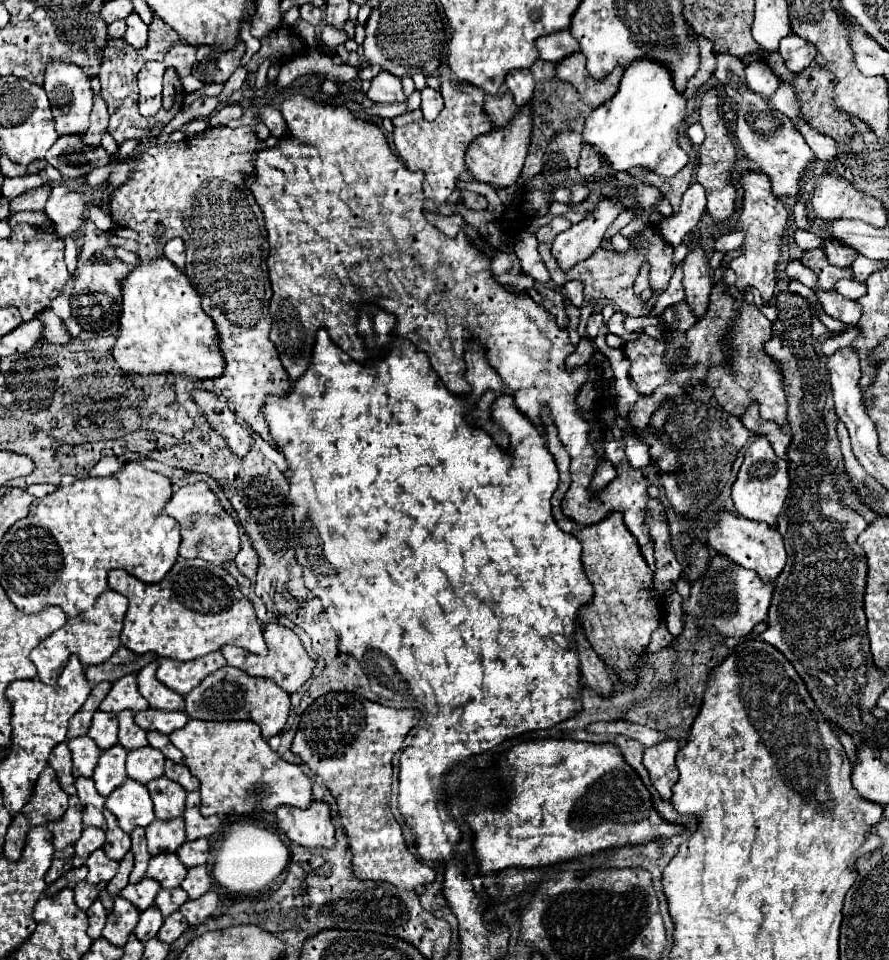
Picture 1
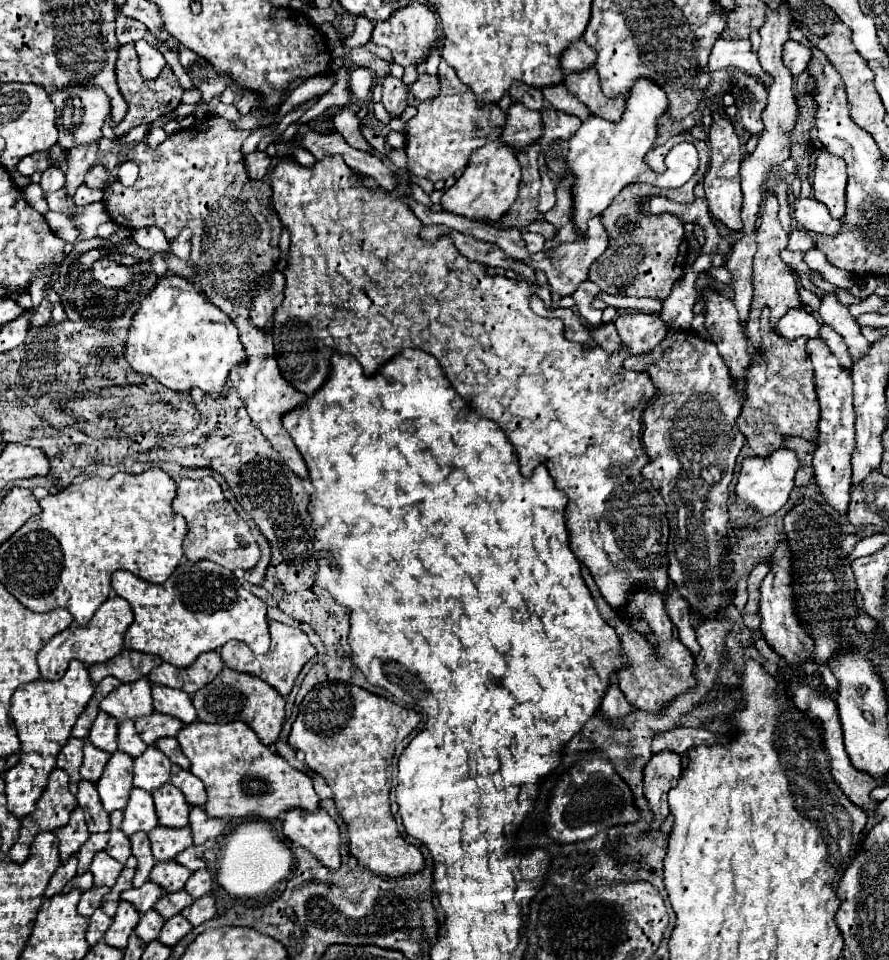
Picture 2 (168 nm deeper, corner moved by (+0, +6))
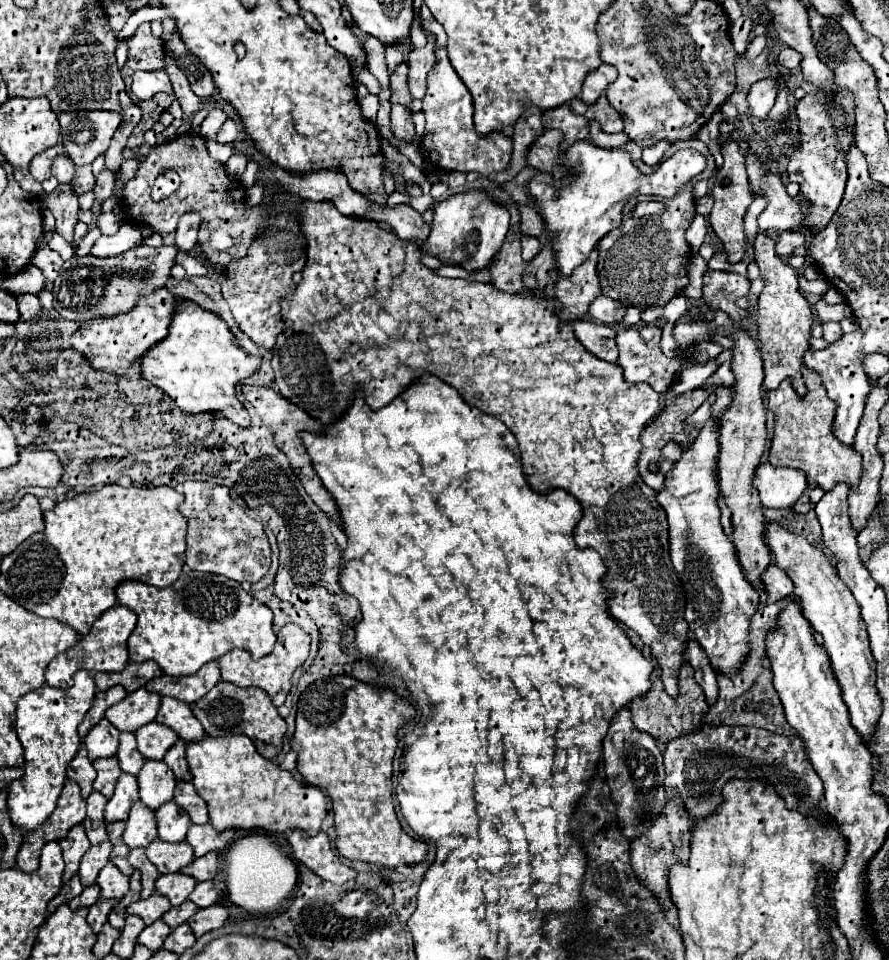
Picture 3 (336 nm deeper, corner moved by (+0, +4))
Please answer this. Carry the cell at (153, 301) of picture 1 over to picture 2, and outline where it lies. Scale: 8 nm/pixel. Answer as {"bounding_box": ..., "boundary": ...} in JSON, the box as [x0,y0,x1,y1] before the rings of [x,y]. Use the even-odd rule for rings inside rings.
{"bounding_box":[124,273,246,393],"boundary":[[[172,273],[160,277],[152,293],[148,293],[144,301],[140,301],[140,309],[134,313],[132,327],[128,331],[124,359],[136,373],[152,375],[168,389],[184,393],[192,387],[200,387],[204,393],[216,393],[228,379],[230,369],[246,359],[246,351],[238,339],[236,325],[226,317],[226,313],[222,313],[218,307],[206,301],[206,297],[194,289],[192,281]]]}

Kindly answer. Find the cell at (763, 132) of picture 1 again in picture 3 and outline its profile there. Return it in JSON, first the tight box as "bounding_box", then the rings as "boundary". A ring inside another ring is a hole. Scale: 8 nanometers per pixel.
{"bounding_box":[748,77,776,119],"boundary":[[[774,77],[756,81],[752,85],[752,89],[748,93],[748,103],[750,103],[750,109],[752,109],[754,117],[766,119],[774,101],[776,101],[776,79]]]}

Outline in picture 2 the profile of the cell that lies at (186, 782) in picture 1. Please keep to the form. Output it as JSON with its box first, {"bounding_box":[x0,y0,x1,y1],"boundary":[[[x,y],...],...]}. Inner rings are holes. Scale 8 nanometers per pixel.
{"bounding_box":[170,767,206,805],"boundary":[[[172,767],[172,773],[170,773],[170,783],[176,785],[184,797],[186,797],[186,803],[190,805],[204,805],[206,803],[206,791],[204,791],[204,785],[198,777],[194,777],[190,771],[184,771],[180,767]]]}

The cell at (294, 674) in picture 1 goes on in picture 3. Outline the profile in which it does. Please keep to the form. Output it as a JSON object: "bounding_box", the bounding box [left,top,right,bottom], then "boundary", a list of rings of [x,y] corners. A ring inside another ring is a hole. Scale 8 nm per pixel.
{"bounding_box":[218,625,310,707],"boundary":[[[286,625],[278,631],[278,639],[276,639],[276,647],[270,655],[254,661],[250,659],[248,651],[242,651],[242,649],[232,649],[228,651],[226,655],[220,657],[218,665],[220,665],[220,673],[222,673],[222,679],[228,681],[228,683],[234,683],[238,687],[260,687],[268,693],[268,697],[272,699],[272,703],[276,707],[284,705],[286,701],[286,695],[290,691],[290,679],[292,679],[292,673],[296,671],[296,667],[300,667],[306,657],[310,653],[310,635],[300,627],[300,625]]]}

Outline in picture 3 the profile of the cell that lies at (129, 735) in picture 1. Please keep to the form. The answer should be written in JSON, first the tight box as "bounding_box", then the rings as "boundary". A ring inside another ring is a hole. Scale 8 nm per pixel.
{"bounding_box":[116,733,144,775],"boundary":[[[120,733],[120,747],[116,753],[120,761],[120,769],[130,775],[138,775],[140,767],[144,765],[144,757],[136,749],[136,737],[134,733]]]}

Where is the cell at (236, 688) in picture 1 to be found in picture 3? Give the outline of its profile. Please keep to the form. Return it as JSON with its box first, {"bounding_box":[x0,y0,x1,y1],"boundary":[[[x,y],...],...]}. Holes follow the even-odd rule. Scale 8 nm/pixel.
{"bounding_box":[194,681,286,759],"boundary":[[[220,681],[198,703],[194,703],[194,715],[210,737],[224,737],[234,733],[250,737],[264,759],[274,759],[282,749],[286,721],[278,715],[278,709],[268,701],[268,695],[260,689],[242,689],[232,683]]]}

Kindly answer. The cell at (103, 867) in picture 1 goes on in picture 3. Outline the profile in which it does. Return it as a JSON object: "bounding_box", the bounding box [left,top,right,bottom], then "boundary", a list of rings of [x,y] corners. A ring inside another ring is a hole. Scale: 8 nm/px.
{"bounding_box":[98,863,130,899],"boundary":[[[106,863],[106,867],[100,871],[98,881],[100,885],[100,895],[102,899],[122,899],[128,893],[130,887],[130,879],[126,875],[122,875],[120,871],[116,871],[114,863]]]}

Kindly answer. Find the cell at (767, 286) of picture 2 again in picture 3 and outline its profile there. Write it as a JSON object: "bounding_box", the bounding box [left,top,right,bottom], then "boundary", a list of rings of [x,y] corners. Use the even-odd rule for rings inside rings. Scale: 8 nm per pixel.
{"bounding_box":[754,235,812,395],"boundary":[[[756,235],[754,259],[760,267],[760,277],[764,279],[764,289],[758,297],[758,337],[762,341],[764,359],[764,391],[776,389],[784,379],[792,379],[792,387],[798,395],[806,395],[806,385],[802,381],[804,353],[810,349],[810,327],[812,327],[812,307],[798,291],[798,273],[784,263],[774,251],[776,243],[768,235]]]}

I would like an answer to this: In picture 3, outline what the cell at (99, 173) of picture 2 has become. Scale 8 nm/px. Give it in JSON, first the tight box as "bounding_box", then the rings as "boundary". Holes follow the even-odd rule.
{"bounding_box":[70,167,96,195],"boundary":[[[78,167],[76,173],[74,173],[74,179],[70,181],[70,187],[72,187],[72,191],[76,191],[80,195],[80,193],[86,193],[86,191],[92,191],[94,181],[96,179],[94,179],[90,167]]]}

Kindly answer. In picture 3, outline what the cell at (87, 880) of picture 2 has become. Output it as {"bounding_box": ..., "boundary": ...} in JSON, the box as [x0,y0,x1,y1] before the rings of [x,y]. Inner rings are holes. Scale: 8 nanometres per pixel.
{"bounding_box":[68,885,100,911],"boundary":[[[88,885],[88,887],[84,887],[80,897],[76,897],[68,903],[68,907],[72,911],[78,911],[80,907],[92,907],[92,903],[96,903],[98,899],[100,899],[100,887],[98,885]]]}

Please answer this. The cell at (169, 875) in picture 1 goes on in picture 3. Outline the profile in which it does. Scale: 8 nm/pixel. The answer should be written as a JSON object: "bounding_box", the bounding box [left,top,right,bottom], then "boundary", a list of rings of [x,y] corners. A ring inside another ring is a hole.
{"bounding_box":[156,873,196,905],"boundary":[[[172,873],[172,875],[160,875],[156,881],[156,893],[164,895],[172,905],[180,905],[188,899],[188,895],[196,887],[196,879],[184,873]]]}

